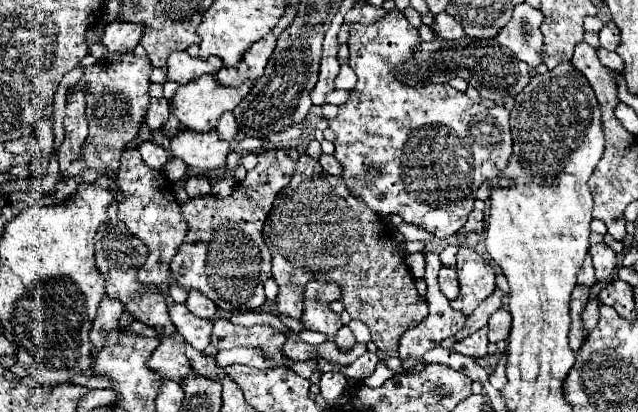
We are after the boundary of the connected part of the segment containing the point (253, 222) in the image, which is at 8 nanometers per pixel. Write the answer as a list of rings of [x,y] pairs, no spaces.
[[[294,148],[264,150],[258,154],[256,168],[246,174],[244,182],[230,196],[214,198],[208,194],[180,206],[188,232],[170,270],[174,268],[172,276],[184,290],[200,290],[218,308],[228,312],[248,312],[264,306],[264,282],[272,276],[272,258],[264,244],[262,228],[276,194],[290,182],[298,156]]]

